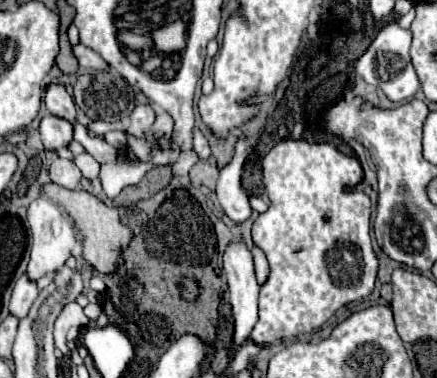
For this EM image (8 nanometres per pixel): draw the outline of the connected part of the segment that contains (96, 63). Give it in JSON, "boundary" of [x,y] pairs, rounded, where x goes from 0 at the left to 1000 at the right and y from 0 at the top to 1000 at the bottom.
{"boundary":[[[172,116],[162,122],[162,132],[172,132],[172,153],[181,164],[181,180],[190,185],[245,185],[249,180],[245,164],[227,143],[217,143],[208,127],[190,116]]]}

